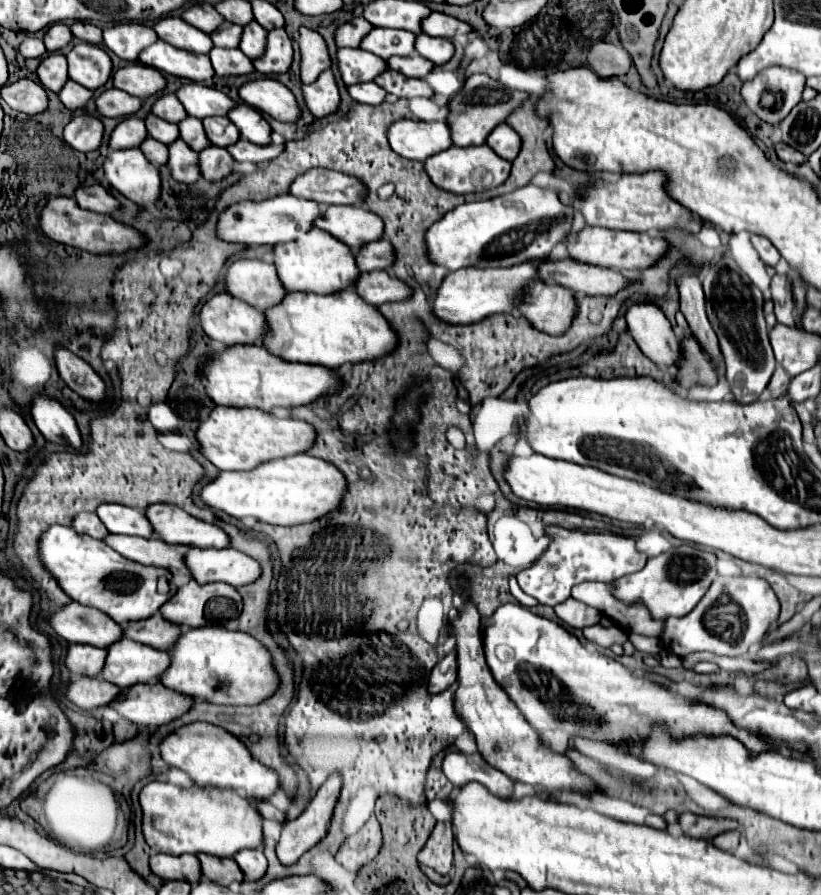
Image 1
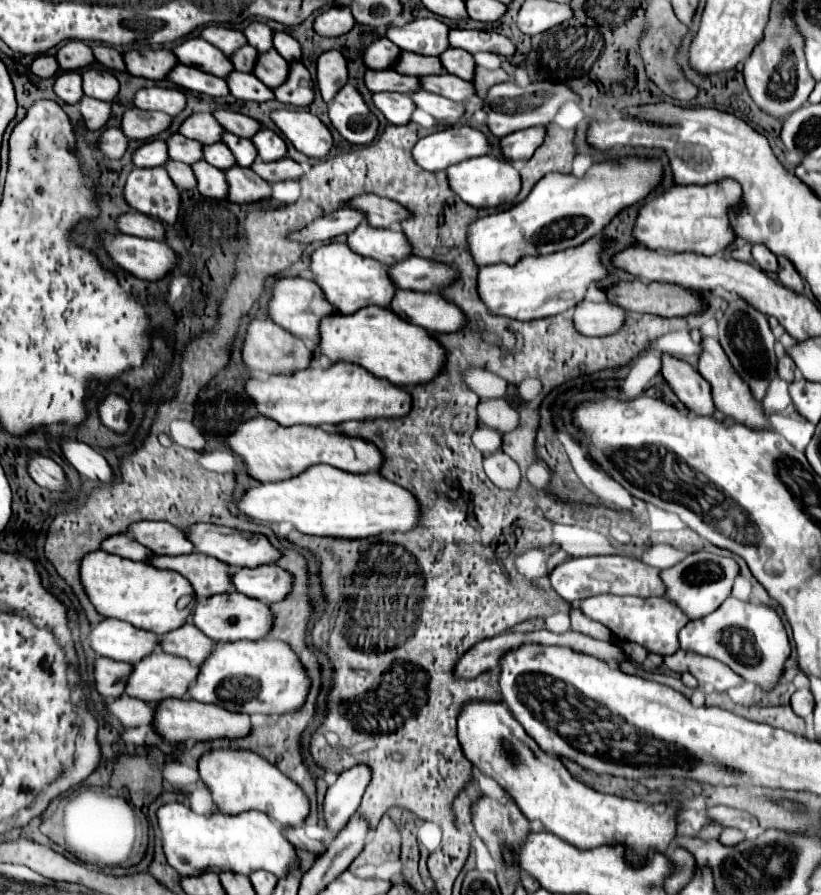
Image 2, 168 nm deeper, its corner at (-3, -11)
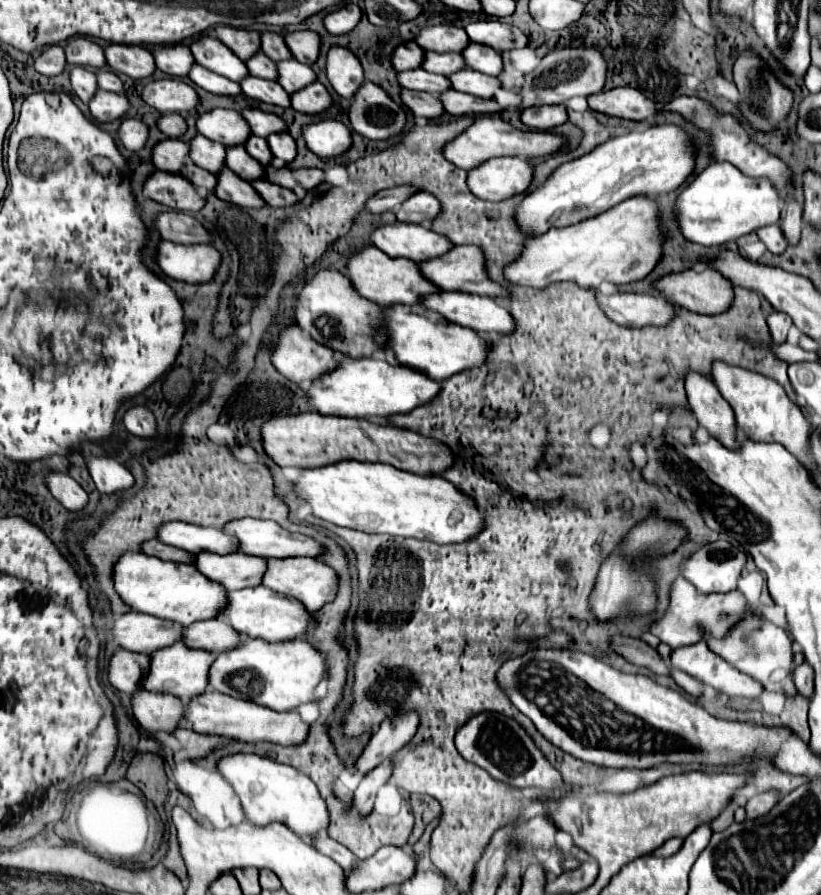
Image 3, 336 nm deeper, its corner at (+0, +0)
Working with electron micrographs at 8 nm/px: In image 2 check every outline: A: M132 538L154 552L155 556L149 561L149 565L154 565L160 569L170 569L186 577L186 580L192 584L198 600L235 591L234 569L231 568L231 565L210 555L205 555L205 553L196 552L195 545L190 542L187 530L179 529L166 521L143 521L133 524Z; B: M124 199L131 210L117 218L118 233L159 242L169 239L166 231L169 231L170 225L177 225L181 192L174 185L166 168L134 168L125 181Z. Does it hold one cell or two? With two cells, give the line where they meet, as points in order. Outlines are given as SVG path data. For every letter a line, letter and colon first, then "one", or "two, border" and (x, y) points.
A: two, border (195, 552), (189, 554), (155, 555)
B: two, border (131, 209), (157, 218), (168, 227)

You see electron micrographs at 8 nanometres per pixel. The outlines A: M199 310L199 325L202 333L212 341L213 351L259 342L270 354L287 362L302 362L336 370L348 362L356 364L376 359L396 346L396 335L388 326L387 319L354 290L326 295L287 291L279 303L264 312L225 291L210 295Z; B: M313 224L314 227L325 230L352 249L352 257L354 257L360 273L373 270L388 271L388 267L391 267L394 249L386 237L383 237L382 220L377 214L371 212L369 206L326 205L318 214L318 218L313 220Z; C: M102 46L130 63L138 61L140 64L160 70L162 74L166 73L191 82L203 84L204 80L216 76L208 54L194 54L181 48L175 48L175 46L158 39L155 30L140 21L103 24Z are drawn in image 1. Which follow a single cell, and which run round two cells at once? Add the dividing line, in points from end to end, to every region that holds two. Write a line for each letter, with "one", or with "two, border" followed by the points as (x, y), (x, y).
A: two, border (262, 312), (263, 333), (259, 341)
B: two, border (382, 237), (367, 242), (352, 249)
C: two, border (158, 40), (149, 43), (138, 54), (138, 60)

